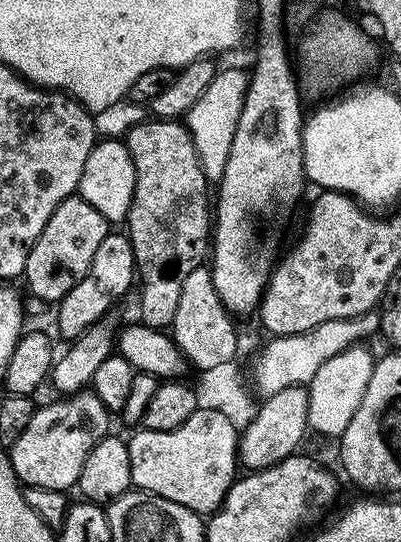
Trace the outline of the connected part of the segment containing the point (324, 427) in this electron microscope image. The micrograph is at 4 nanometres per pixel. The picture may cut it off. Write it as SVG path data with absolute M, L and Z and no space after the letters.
M353 345L334 355L320 366L316 375L307 386L307 417L309 428L322 435L330 435L332 439L344 433L346 426L354 417L355 411L362 401L366 384L370 381L375 360L369 348Z

